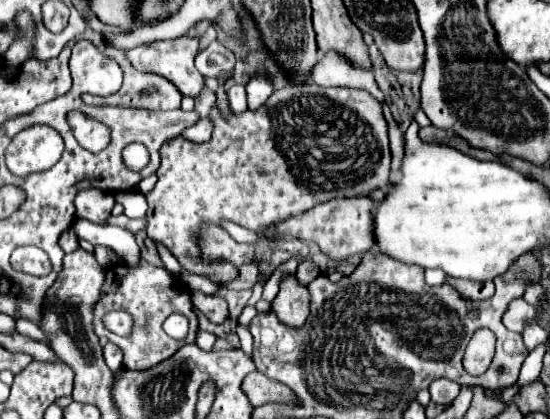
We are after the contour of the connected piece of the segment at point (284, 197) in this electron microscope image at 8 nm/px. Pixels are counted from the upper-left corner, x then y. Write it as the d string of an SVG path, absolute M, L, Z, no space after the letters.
M279 80L279 86L275 88L275 92L269 96L269 100L259 110L247 110L247 112L243 112L239 116L231 112L229 120L223 120L221 114L219 114L219 110L213 108L211 114L209 114L209 118L215 122L213 138L209 142L197 144L197 142L190 142L179 136L163 144L163 148L161 148L161 166L157 170L159 180L157 180L155 188L147 194L147 204L149 204L149 210L147 210L147 236L151 240L163 242L171 250L171 254L179 260L181 268L191 270L191 272L201 274L201 276L207 276L209 280L213 280L217 284L227 284L227 282L235 280L237 274L239 274L239 270L231 262L227 262L227 260L207 260L207 258L203 258L203 254L201 254L201 224L203 222L213 222L215 226L219 226L221 220L231 220L231 222L235 222L235 224L239 224L243 228L249 228L249 230L267 230L271 226L279 224L281 220L285 220L287 216L297 216L297 214L307 212L309 208L313 208L317 204L323 204L327 200L343 198L343 196L351 198L351 196L371 194L373 190L389 184L391 150L389 150L389 138L387 138L387 120L383 116L381 104L371 94L367 94L365 90L321 88L317 84L293 84L289 80Z

